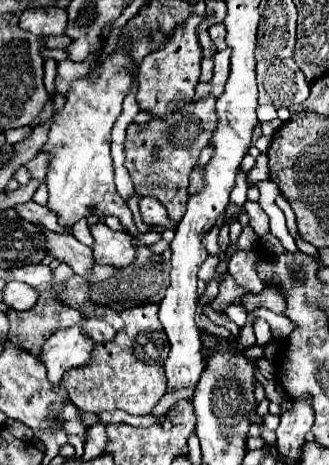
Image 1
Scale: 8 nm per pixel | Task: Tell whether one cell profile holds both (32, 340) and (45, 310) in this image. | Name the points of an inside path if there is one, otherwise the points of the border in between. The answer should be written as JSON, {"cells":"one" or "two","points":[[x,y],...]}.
{"cells":"one","points":[[43,326]]}

